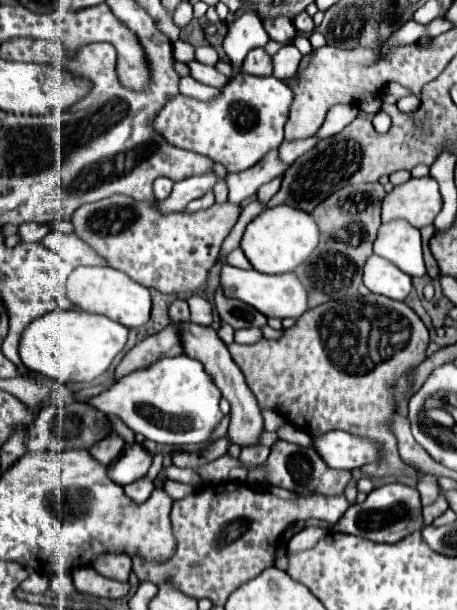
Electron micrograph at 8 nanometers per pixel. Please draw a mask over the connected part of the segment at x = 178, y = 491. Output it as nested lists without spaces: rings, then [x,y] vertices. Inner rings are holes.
[[[171,479],[165,481],[165,489],[167,489],[167,493],[171,493],[173,499],[183,499],[193,491],[191,485],[185,485],[185,483],[179,483],[179,481],[171,481]]]

